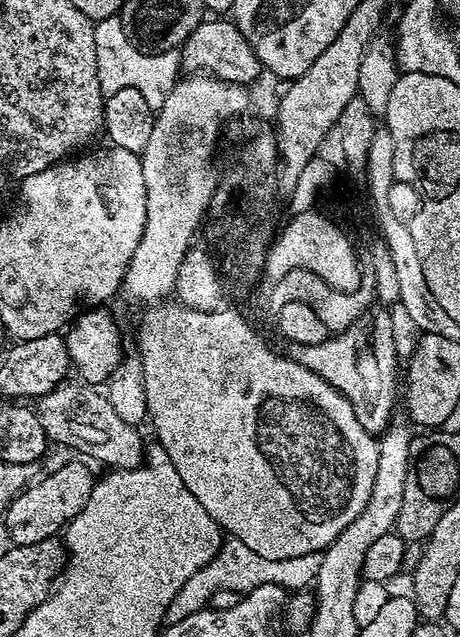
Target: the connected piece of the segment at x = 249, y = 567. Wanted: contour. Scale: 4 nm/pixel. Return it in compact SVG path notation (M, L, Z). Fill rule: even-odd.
M225 531L215 555L208 561L208 572L204 572L204 580L200 580L200 584L208 584L208 588L212 588L209 600L209 605L212 606L216 606L221 600L241 600L245 592L252 592L258 586L273 584L285 590L304 590L315 585L323 556L323 552L315 552L281 560L262 558L262 554L254 554L254 550L250 550L250 546L246 546L246 542L242 542L236 532Z

